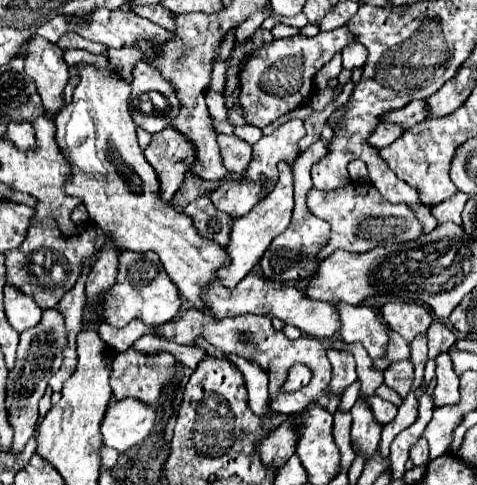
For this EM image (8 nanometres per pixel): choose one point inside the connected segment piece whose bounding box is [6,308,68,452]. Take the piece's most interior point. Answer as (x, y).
(40, 350)

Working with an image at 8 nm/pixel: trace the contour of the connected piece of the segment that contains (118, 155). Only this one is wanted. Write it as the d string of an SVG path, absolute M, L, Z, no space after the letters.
M74 66L80 74L80 84L74 90L74 100L56 116L56 144L64 154L66 162L70 164L70 178L66 178L64 190L68 196L82 198L90 220L102 228L106 234L116 238L116 244L122 250L134 252L156 252L160 262L164 264L170 280L176 284L180 294L194 304L194 308L208 312L208 304L202 298L204 286L216 280L216 270L220 266L228 266L228 252L218 242L210 242L204 238L192 218L180 212L174 204L164 202L160 198L160 180L158 174L152 170L144 152L138 144L136 136L136 122L130 112L130 84L118 80L112 70L96 70L92 66Z

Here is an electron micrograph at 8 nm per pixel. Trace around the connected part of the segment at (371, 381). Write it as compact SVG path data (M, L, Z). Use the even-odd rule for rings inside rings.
M334 340L332 348L336 350L346 350L354 356L356 360L356 374L358 374L358 382L360 382L360 394L362 396L372 396L374 390L384 382L382 372L372 368L372 360L368 358L368 352L364 350L364 346L356 344L346 344L342 340Z

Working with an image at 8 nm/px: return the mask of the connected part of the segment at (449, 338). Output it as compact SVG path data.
M432 322L432 326L428 328L428 354L430 354L430 360L436 358L436 354L440 352L448 352L452 342L456 342L456 336L440 322Z

